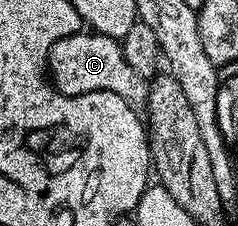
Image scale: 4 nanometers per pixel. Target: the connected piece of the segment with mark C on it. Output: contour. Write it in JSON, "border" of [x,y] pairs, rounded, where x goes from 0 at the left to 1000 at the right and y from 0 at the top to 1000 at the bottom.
{"border":[[[345,133],[307,159],[269,159],[248,186],[231,186],[231,204],[214,204],[197,336],[223,385],[269,425],[479,407],[563,469],[605,465],[618,442],[613,341],[584,332],[542,288],[513,199],[458,159],[387,133]]]}

